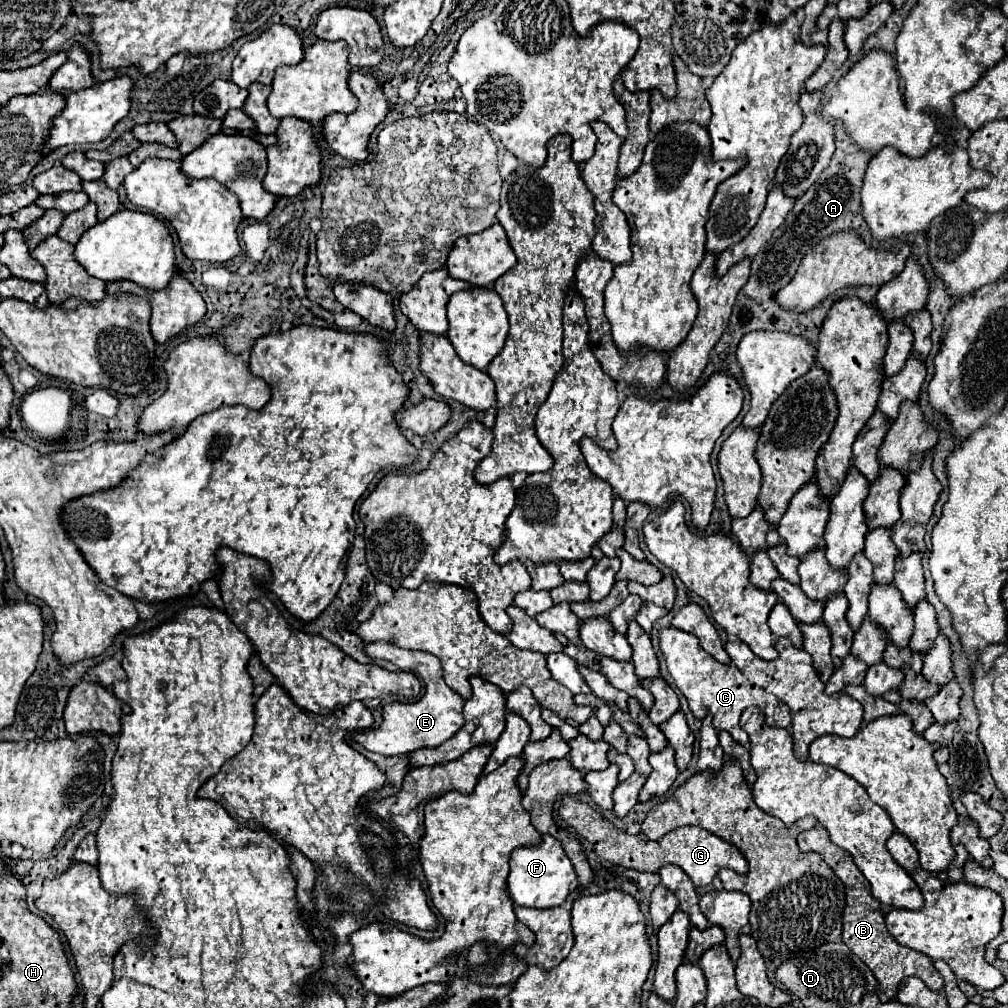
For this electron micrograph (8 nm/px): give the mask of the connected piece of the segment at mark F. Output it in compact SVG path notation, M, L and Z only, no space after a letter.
M543 835L543 841L533 847L517 847L511 853L511 871L507 875L507 893L513 901L513 905L533 907L533 909L549 909L561 905L567 895L571 893L571 887L577 881L575 869L567 855L563 853L561 843L551 837Z

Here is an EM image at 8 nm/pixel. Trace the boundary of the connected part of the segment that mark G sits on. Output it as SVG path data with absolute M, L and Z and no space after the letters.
M563 797L561 807L559 807L559 817L569 827L573 827L579 835L583 835L593 845L595 853L601 859L627 867L627 869L657 873L661 865L677 865L691 877L695 887L707 887L717 875L717 871L721 869L733 869L739 875L747 873L747 861L741 855L741 851L735 845L723 841L721 837L701 827L679 827L679 829L669 831L661 841L649 841L643 835L629 835L629 833L615 829L613 823L607 821L601 813L597 813L593 807L589 807L587 803L581 803L575 797Z

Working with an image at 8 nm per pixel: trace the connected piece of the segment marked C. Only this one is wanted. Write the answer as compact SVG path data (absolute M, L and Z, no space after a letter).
M667 627L667 629L661 629L659 647L665 655L667 669L673 677L675 685L679 687L679 691L687 697L693 715L697 719L705 719L711 713L717 719L717 721L713 721L713 727L717 731L731 733L731 737L737 743L741 743L741 745L749 743L747 733L739 727L739 717L747 707L759 707L761 711L765 711L765 719L775 721L775 727L789 727L791 725L791 713L783 701L779 701L775 695L767 693L765 689L751 685L735 665L727 667L727 665L715 661L699 645L695 635L685 633L685 631L677 631L675 627Z

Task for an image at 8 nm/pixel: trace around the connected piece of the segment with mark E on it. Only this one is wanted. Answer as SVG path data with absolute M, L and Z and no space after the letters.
M377 641L365 645L365 651L373 659L387 659L393 665L397 665L401 671L413 671L417 677L425 683L425 695L415 703L389 703L385 705L385 717L381 727L369 729L363 733L357 733L353 739L363 745L367 751L377 751L379 755L405 755L413 753L421 747L437 747L445 739L451 739L461 727L463 727L463 705L465 699L449 689L449 685L443 679L443 665L435 655L429 655L425 651L409 651L401 649L397 645Z

